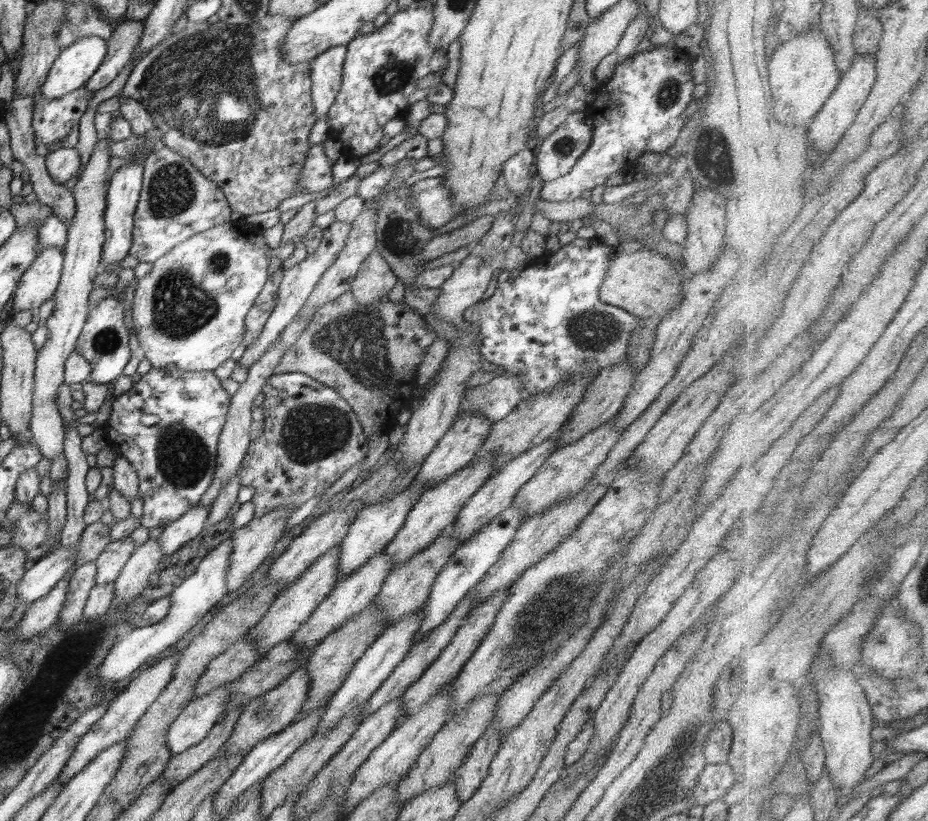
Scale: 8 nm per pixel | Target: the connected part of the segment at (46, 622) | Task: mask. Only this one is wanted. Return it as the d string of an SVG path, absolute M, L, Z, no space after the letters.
M63 578L44 598L39 598L28 606L20 622L15 626L13 638L26 640L47 631L60 618L70 578Z

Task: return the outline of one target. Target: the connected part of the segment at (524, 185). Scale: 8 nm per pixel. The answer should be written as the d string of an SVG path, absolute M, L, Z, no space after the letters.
M526 148L503 162L501 174L504 176L506 188L510 190L513 199L527 192L529 186L532 185L530 180L535 173L533 170L534 153L533 148Z

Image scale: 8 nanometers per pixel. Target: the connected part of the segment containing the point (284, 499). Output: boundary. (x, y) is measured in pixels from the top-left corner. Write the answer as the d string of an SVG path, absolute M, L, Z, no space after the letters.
M292 371L274 373L261 391L265 394L263 433L249 444L237 472L241 484L254 489L251 502L256 519L278 507L298 509L310 498L326 493L368 452L368 437L356 413L332 387Z

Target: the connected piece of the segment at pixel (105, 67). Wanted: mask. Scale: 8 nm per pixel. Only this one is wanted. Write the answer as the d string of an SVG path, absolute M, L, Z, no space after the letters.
M125 14L119 18L111 37L107 41L102 64L85 84L89 91L96 92L108 86L120 71L132 60L134 51L138 48L145 20L130 20Z

